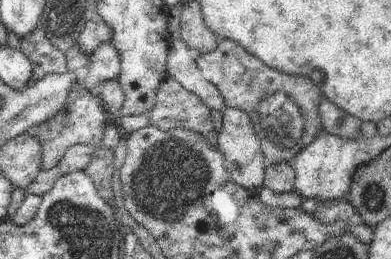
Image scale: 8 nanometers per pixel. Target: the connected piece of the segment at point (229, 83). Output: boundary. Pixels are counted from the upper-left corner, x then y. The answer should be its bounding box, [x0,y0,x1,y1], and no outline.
[195,39,324,168]

